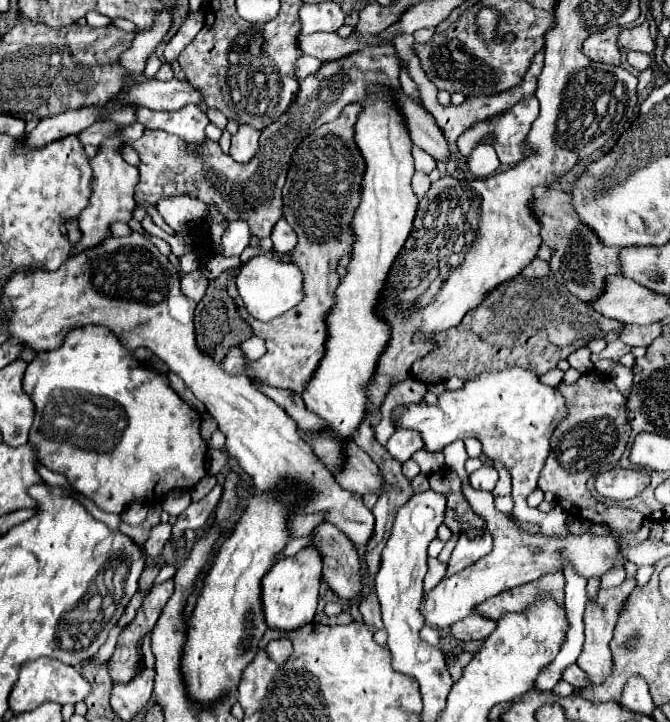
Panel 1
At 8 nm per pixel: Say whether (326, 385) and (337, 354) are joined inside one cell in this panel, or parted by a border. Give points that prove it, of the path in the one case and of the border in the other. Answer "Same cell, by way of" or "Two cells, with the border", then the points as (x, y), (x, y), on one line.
Same cell, by way of (337, 371)

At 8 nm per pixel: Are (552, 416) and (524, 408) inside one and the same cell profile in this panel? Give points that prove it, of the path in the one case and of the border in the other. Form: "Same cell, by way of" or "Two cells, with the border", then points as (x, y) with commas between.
Same cell, by way of (538, 415)

